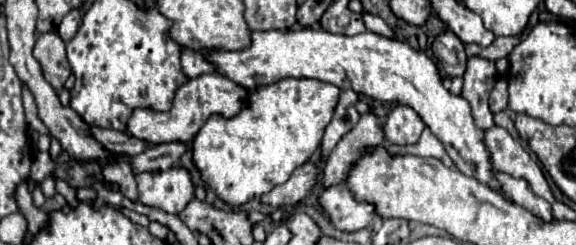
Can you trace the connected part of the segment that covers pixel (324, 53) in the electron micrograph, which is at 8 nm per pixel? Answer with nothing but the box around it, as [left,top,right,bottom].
[208,28,500,192]

